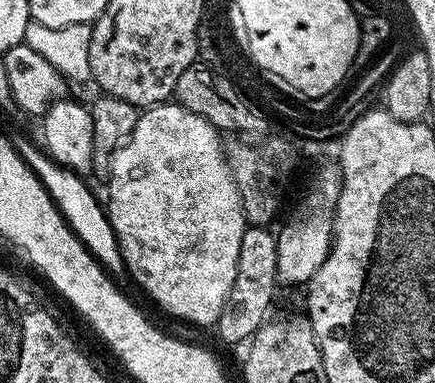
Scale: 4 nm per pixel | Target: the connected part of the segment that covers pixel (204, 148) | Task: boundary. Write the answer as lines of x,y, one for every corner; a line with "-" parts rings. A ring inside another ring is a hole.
176,103
150,105
138,116
133,133
114,150
111,156
113,166
109,169
107,214
130,278
134,282
138,281
145,288
146,295
163,312
170,313
171,316
178,317
181,321
190,321
193,325
209,325
209,327
216,326
227,295
235,283
235,267
239,267
239,247
243,244
243,231
247,227
239,187
235,183
233,172
229,169
227,149
224,144
221,146
221,140
223,140
222,134
210,121
187,111
182,105

